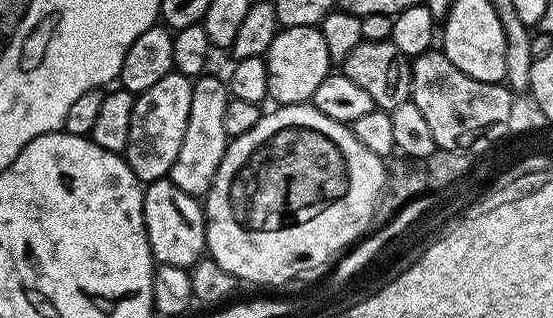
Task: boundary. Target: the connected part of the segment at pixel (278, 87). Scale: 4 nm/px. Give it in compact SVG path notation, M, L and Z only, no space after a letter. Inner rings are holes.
M287 27L278 30L271 49L263 57L267 65L267 89L274 104L309 103L315 89L331 74L327 41L320 30L311 27Z

